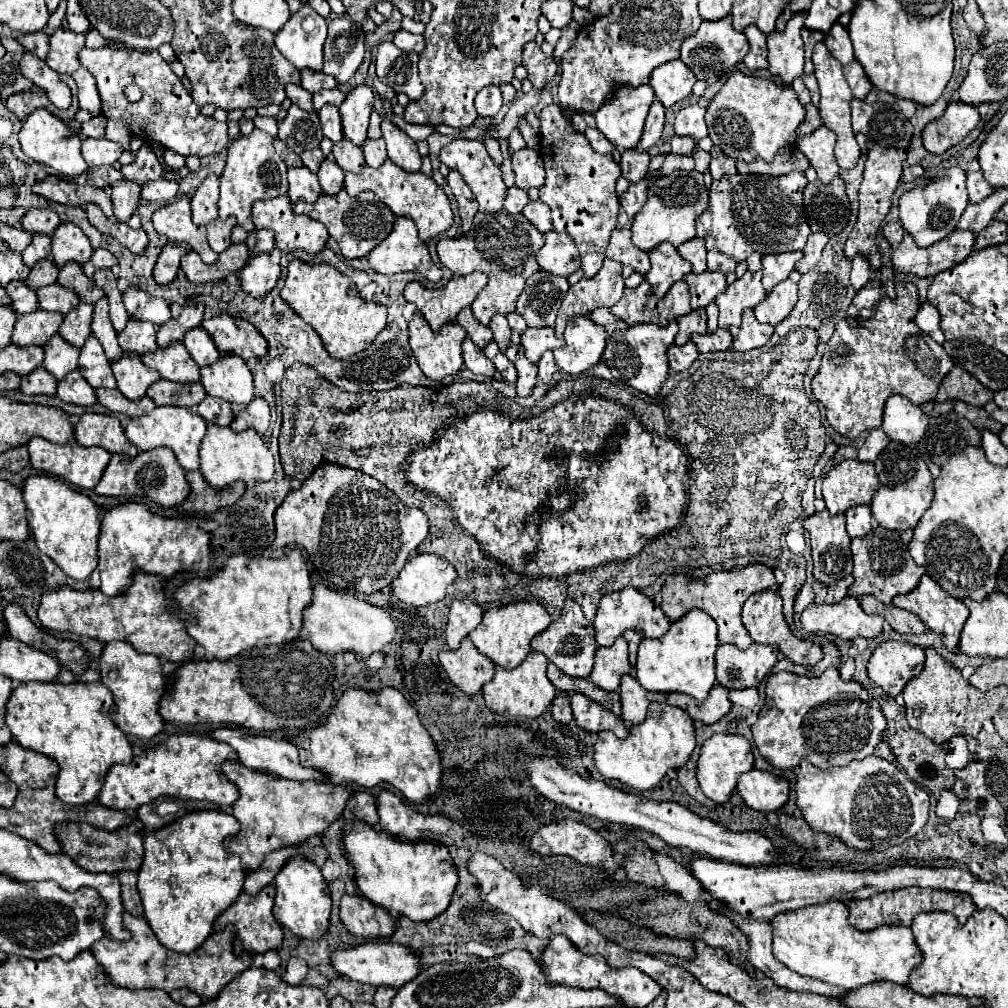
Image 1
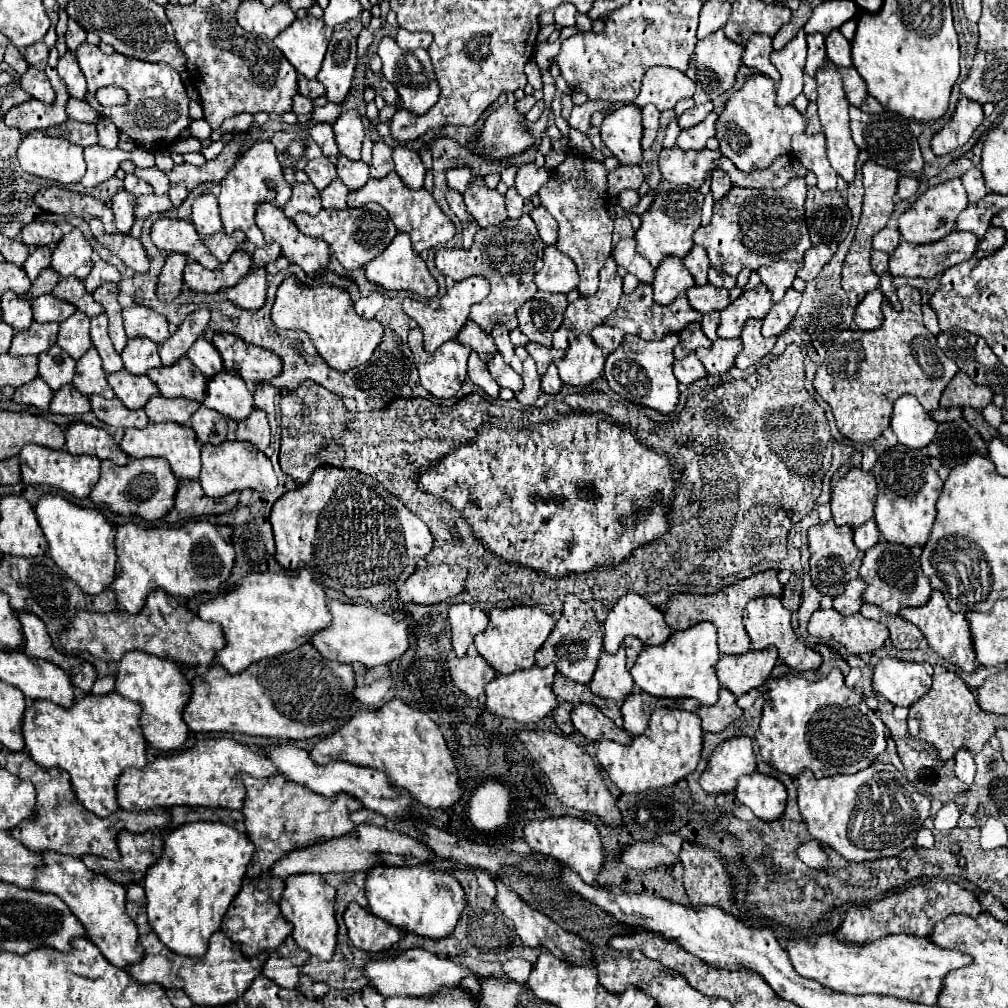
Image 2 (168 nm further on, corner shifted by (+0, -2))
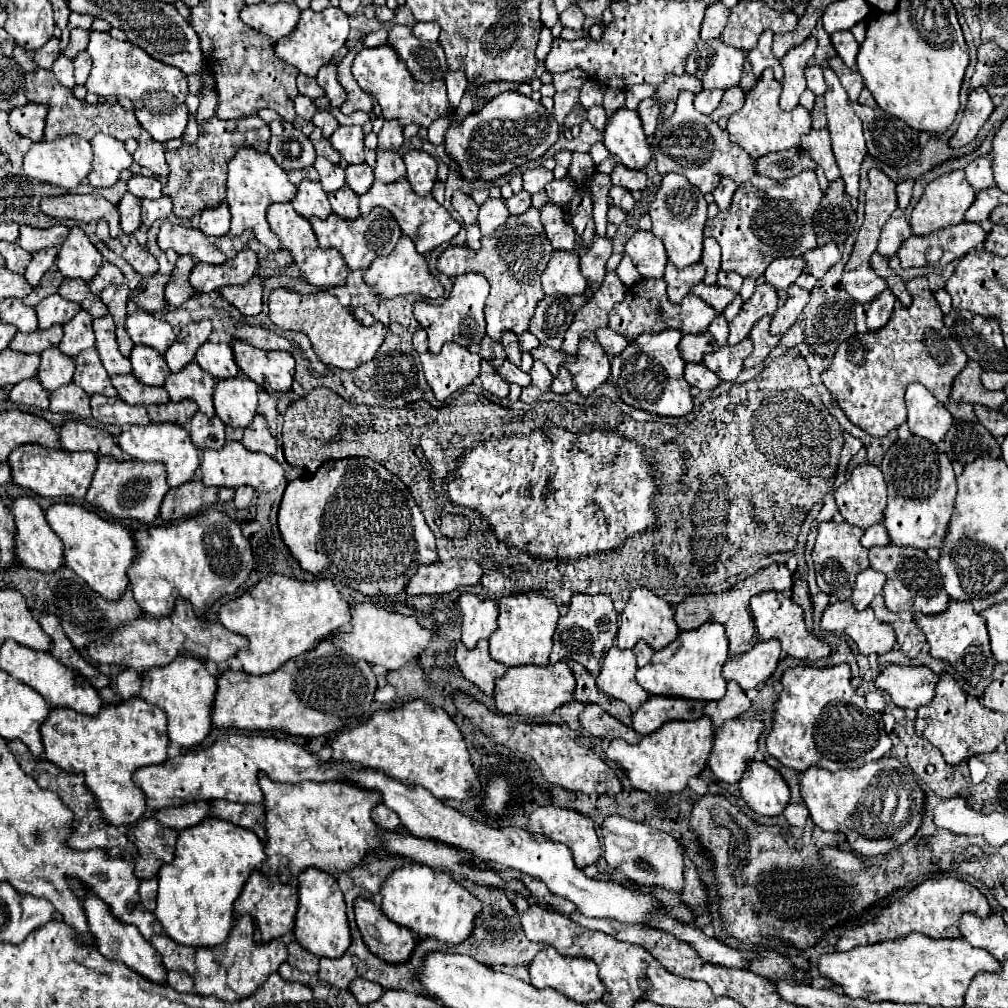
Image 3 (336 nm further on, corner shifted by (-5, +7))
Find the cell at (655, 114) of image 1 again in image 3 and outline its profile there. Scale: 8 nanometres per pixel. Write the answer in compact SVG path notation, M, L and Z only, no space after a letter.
M643 99L637 107L637 113L643 121L643 129L645 129L645 135L651 137L657 129L657 123L659 123L659 117L661 117L661 109L657 105L655 99Z

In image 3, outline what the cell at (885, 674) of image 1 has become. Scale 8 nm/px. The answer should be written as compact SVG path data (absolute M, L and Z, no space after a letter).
M893 663L879 673L879 677L875 679L875 687L887 691L897 707L917 709L921 705L929 705L937 681L939 677L925 665L903 667Z

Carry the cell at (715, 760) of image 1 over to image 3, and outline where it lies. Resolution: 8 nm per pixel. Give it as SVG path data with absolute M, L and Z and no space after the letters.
M733 719L715 733L715 745L709 755L709 769L717 781L737 783L753 761L763 723L757 719Z

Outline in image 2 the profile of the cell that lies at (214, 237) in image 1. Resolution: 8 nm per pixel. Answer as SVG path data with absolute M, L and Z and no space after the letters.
M236 230L232 236L220 232L220 234L212 234L208 238L204 238L204 244L208 246L208 250L224 264L230 260L230 256L238 250L238 244L244 242L246 236L242 230Z

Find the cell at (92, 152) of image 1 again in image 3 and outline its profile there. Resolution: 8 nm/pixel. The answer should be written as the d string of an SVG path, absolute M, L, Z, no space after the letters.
M97 135L91 139L93 145L93 169L89 183L93 187L111 187L123 169L129 169L133 157L127 153L125 143L109 135Z

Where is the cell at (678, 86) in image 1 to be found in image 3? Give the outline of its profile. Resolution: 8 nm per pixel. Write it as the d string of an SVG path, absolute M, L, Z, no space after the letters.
M683 73L683 75L669 75L669 77L665 77L663 85L657 87L655 99L663 101L663 103L677 101L677 95L681 91L699 93L701 91L701 81L695 75L687 75L687 73Z

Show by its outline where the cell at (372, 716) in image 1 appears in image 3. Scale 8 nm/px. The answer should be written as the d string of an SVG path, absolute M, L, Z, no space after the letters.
M421 699L407 701L397 709L375 711L363 725L335 735L331 749L335 761L379 769L403 783L429 789L441 801L465 801L479 793L479 779L457 725L441 707L429 705Z

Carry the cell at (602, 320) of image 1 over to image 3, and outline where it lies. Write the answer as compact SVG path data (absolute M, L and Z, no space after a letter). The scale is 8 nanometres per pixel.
M609 327L597 329L595 337L597 337L599 345L605 349L605 353L609 353L609 355L617 355L627 347L625 337L621 337L621 333L613 333L613 329L609 329Z

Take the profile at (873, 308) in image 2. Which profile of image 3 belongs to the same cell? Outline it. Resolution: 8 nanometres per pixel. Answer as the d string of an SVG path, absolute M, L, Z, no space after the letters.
M885 289L881 295L877 295L869 303L869 307L867 307L867 329L869 331L881 329L889 321L893 303L895 303L895 297L893 297L893 293L889 293L889 289Z

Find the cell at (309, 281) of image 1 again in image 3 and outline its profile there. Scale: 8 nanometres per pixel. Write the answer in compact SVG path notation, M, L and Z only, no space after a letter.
M287 287L275 289L269 295L269 319L281 329L303 331L311 339L313 349L317 351L321 361L325 365L339 367L339 369L355 369L371 361L385 337L383 323L373 323L373 325L359 323L353 317L351 309L341 305L339 299L325 289L309 295L303 295Z

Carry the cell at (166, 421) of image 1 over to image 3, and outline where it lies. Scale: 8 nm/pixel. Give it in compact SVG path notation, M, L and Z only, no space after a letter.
M149 423L145 427L123 427L119 437L119 447L133 459L139 461L165 461L167 465L167 483L171 487L179 487L185 481L191 481L201 459L199 449L193 445L189 431L183 425L157 425Z

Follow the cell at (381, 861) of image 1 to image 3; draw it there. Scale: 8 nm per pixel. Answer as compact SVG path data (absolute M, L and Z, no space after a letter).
M405 863L403 867L391 871L381 885L381 911L403 927L409 927L415 937L435 937L447 943L461 943L473 929L473 917L481 909L481 901L473 897L461 883L457 883L449 873L435 871L427 865Z

